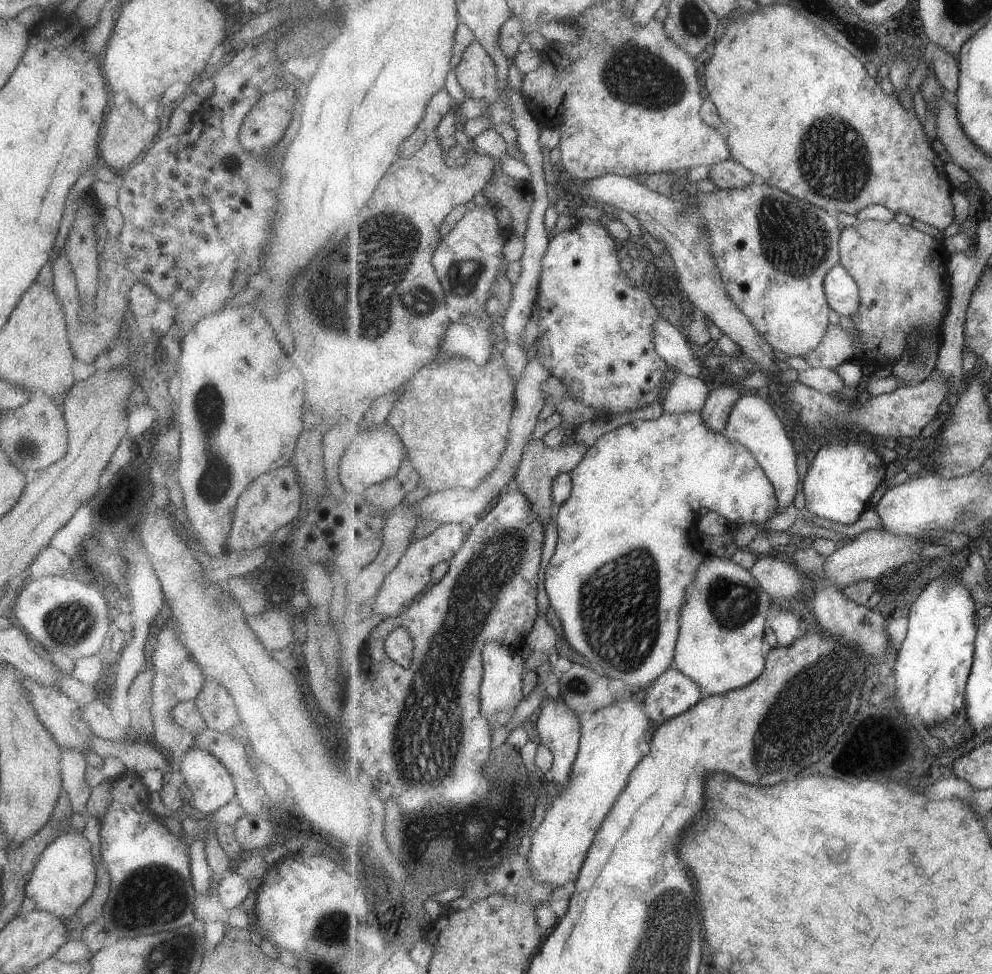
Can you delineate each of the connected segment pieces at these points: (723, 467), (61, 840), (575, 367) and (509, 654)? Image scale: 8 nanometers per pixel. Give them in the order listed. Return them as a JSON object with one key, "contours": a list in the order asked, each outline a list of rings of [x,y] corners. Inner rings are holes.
{"contours":[[[[664,412],[658,419],[633,421],[601,436],[588,451],[582,464],[571,473],[575,487],[570,500],[560,507],[558,514],[558,532],[560,534],[557,549],[549,564],[545,586],[551,607],[559,615],[565,638],[580,654],[586,657],[595,667],[608,674],[614,680],[622,680],[629,688],[652,685],[664,672],[675,665],[677,646],[682,630],[682,610],[688,602],[689,588],[697,578],[700,566],[706,562],[708,554],[702,554],[692,546],[692,532],[696,530],[701,508],[714,508],[720,516],[728,520],[731,528],[742,525],[756,526],[759,531],[768,530],[768,521],[778,514],[778,494],[773,481],[770,480],[764,466],[758,462],[754,452],[742,444],[734,444],[725,432],[714,432],[706,424],[704,412],[686,412],[674,414]]],[[[70,832],[70,834],[61,834],[38,856],[30,880],[27,880],[24,886],[24,894],[34,901],[36,910],[50,912],[65,922],[78,912],[78,908],[82,908],[82,904],[86,904],[86,900],[90,900],[96,879],[90,840],[83,833]]],[[[585,220],[580,226],[573,228],[572,231],[564,231],[551,239],[550,248],[546,258],[544,258],[544,272],[542,272],[542,278],[540,282],[540,296],[538,298],[538,304],[541,306],[540,314],[541,320],[539,322],[540,337],[538,348],[538,357],[542,356],[544,364],[552,370],[552,377],[558,376],[560,380],[564,380],[568,386],[570,386],[570,392],[574,398],[582,400],[584,404],[590,404],[590,406],[596,406],[600,410],[600,416],[611,417],[616,414],[624,414],[626,412],[633,412],[638,409],[644,408],[653,402],[661,402],[666,392],[666,387],[662,384],[662,381],[671,379],[672,374],[670,372],[671,365],[668,360],[660,352],[658,352],[657,344],[654,342],[654,332],[657,331],[658,318],[662,318],[656,304],[652,302],[652,296],[650,292],[646,292],[642,285],[636,285],[636,279],[632,282],[632,278],[624,268],[622,268],[620,256],[620,245],[618,240],[609,231],[607,221],[600,222]]],[[[492,640],[485,648],[486,680],[482,687],[482,708],[486,716],[510,712],[520,706],[524,694],[526,659],[521,654]]]]}

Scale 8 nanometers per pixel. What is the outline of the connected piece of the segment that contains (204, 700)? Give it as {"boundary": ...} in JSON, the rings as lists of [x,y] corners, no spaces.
{"boundary":[[[205,680],[194,701],[208,729],[226,733],[239,721],[239,714],[230,698],[230,692],[214,680]]]}

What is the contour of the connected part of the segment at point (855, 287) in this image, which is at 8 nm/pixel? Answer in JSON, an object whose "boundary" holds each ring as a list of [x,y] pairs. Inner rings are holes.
{"boundary":[[[840,264],[826,278],[826,292],[834,310],[851,319],[862,312],[860,308],[860,288],[853,276],[844,265]]]}

